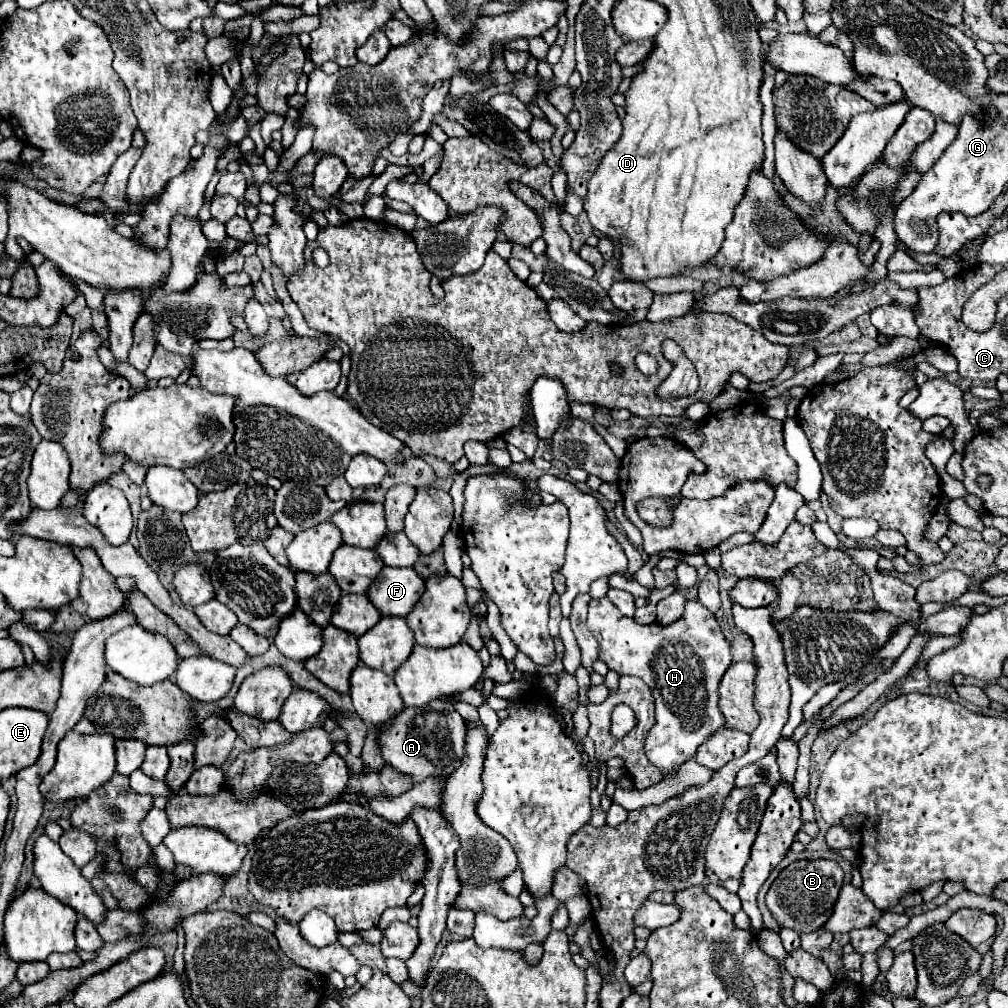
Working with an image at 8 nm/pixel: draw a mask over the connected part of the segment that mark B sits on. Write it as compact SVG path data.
M794 861L774 879L772 887L766 893L766 905L782 927L794 929L796 933L810 933L820 929L828 921L832 907L838 899L842 881L844 871L836 861Z

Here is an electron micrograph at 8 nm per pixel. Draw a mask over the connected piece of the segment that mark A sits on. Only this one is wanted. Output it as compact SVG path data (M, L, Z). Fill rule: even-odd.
M434 699L428 705L406 707L390 723L378 727L378 743L384 755L384 761L394 765L400 773L414 777L414 783L424 781L430 775L448 777L462 763L464 757L464 739L466 723L454 711L454 707L442 699Z

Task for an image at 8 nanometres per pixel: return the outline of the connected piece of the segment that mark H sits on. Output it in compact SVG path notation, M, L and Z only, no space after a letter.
M602 597L602 599L590 599L588 627L600 643L598 657L606 661L608 669L616 671L618 675L636 675L644 679L646 685L652 687L652 695L656 699L656 725L654 729L650 729L644 749L648 759L660 771L664 771L666 777L676 775L680 765L690 757L694 757L700 741L706 741L710 733L718 731L724 725L722 713L718 709L718 685L722 675L730 667L732 657L730 657L730 645L722 635L716 617L702 603L688 599L684 605L684 613L678 621L670 625L660 625L660 623L640 625L634 621L634 617L622 615L610 599Z

